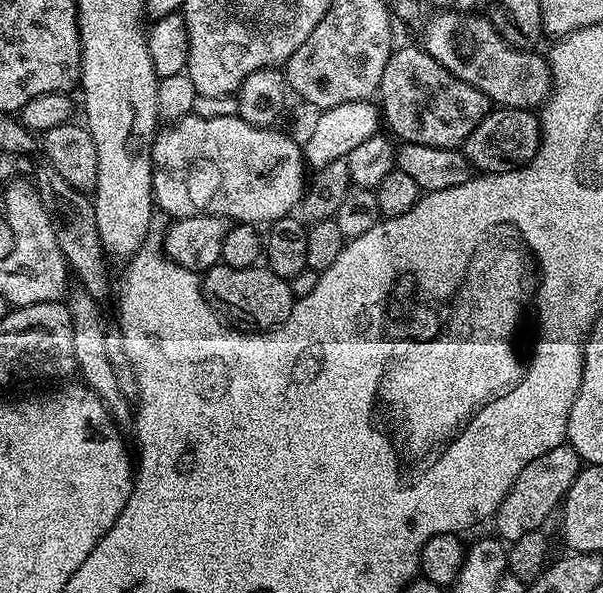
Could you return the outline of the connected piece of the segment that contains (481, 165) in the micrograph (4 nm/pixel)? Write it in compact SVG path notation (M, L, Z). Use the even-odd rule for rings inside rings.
M498 107L485 115L480 125L472 129L472 133L468 133L460 150L475 172L499 175L530 163L541 143L542 125L533 110L524 107Z

